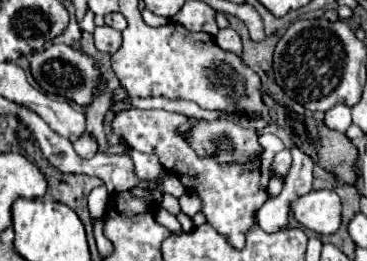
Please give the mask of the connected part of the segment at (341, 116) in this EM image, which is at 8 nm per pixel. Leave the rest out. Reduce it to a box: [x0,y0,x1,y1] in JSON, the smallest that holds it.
[325,103,351,133]

